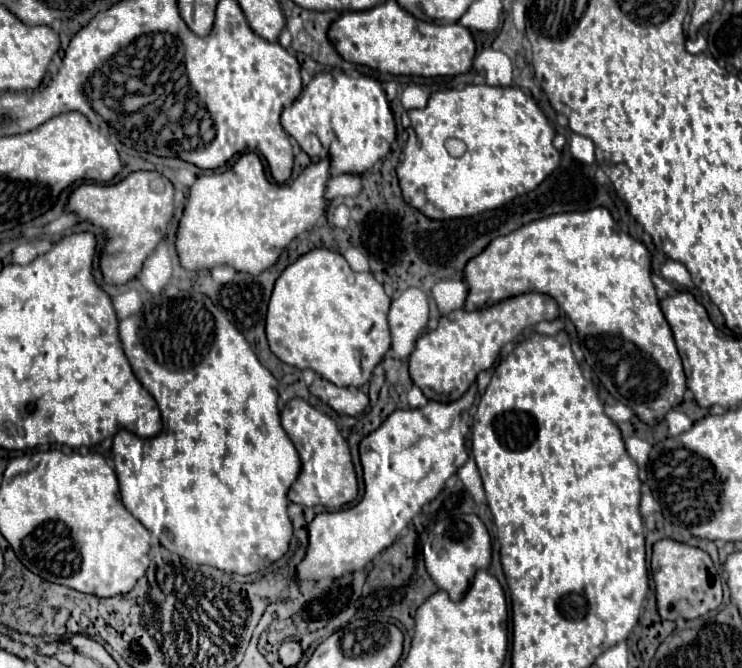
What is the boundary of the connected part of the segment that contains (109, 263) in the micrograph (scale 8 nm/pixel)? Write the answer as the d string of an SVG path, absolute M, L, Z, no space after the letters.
M131 172L117 184L81 184L69 194L69 202L65 206L67 212L77 214L83 222L91 222L101 228L105 234L105 246L101 250L99 270L107 284L125 284L137 276L143 260L153 252L153 248L163 240L163 232L167 232L167 224L173 218L173 186L159 172Z

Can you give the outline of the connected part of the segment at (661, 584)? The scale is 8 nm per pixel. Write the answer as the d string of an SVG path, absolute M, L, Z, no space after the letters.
M671 538L655 542L651 556L651 576L655 582L657 610L663 620L693 620L707 614L709 610L715 610L721 604L721 576L717 574L709 554L701 548L675 542Z

